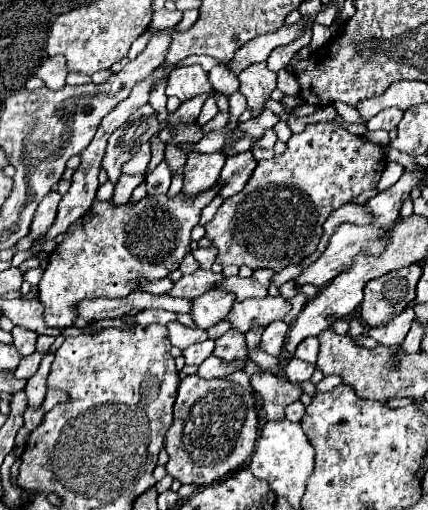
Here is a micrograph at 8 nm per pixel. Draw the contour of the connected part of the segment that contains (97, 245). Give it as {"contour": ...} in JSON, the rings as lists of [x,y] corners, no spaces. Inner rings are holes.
{"contour":[[[215,183],[213,189],[205,189],[205,193],[197,193],[193,197],[187,197],[185,193],[177,193],[175,197],[149,195],[135,205],[113,205],[111,201],[95,199],[93,209],[89,209],[91,217],[87,221],[77,219],[77,223],[73,223],[65,233],[65,239],[49,255],[47,269],[39,281],[39,301],[45,305],[45,323],[49,327],[59,327],[61,331],[69,329],[75,325],[79,301],[95,297],[127,297],[141,285],[141,279],[165,279],[191,251],[191,229],[199,223],[201,209],[213,201],[219,189],[221,185]]]}

